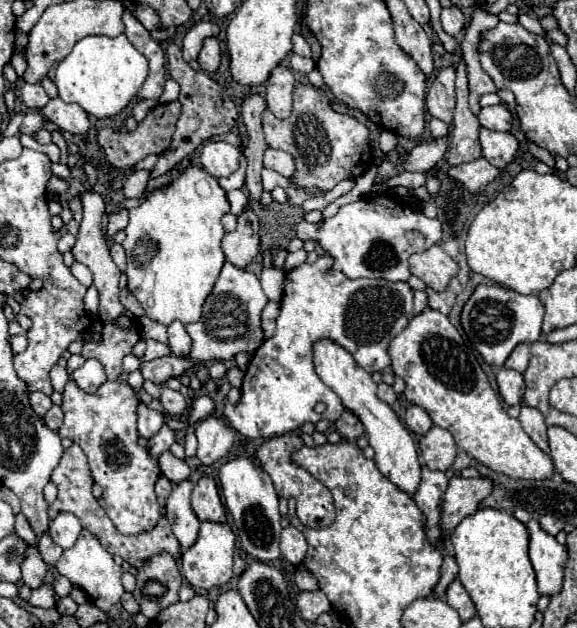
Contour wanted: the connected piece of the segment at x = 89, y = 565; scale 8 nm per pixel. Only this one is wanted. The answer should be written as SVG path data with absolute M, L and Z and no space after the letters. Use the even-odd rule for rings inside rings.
M82 531L76 545L72 549L63 551L62 556L55 565L56 571L60 575L68 577L74 585L82 587L90 601L94 601L94 605L102 611L108 611L114 603L118 603L118 599L124 593L124 587L120 583L122 577L122 567L118 567L112 559L112 555L108 551L104 551L104 547L100 545L100 541L90 533L90 531Z

